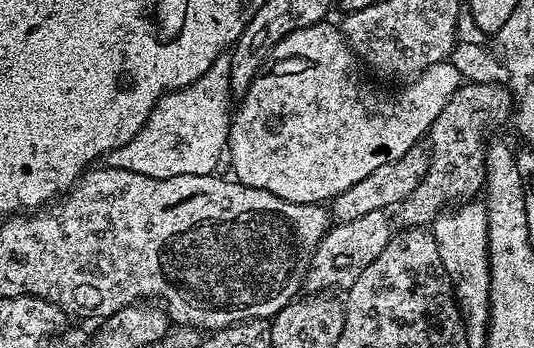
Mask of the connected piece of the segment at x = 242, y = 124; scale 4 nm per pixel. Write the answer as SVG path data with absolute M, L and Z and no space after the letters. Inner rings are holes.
M324 20L282 38L271 51L265 69L238 99L239 107L236 110L234 107L229 118L226 153L235 169L234 177L249 188L273 192L281 200L323 204L345 192L345 188L353 188L357 180L369 176L381 164L401 160L409 148L420 145L428 137L433 120L441 116L441 108L449 104L461 84L459 70L454 61L448 60L433 64L392 94L378 90L373 83L363 82L359 75L361 63L342 29L329 23Z

